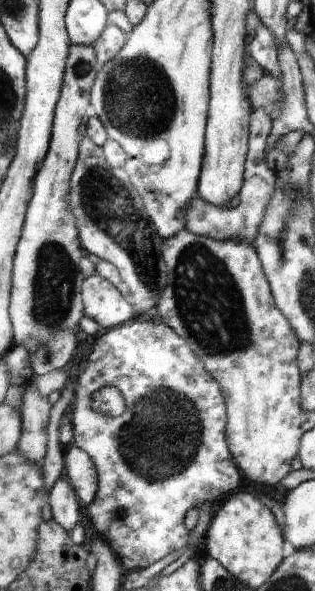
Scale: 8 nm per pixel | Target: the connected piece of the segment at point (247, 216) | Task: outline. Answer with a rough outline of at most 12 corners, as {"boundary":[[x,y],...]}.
{"boundary":[[252,110],[240,204],[192,198],[185,230],[255,245],[276,171],[266,163],[272,120]]}

